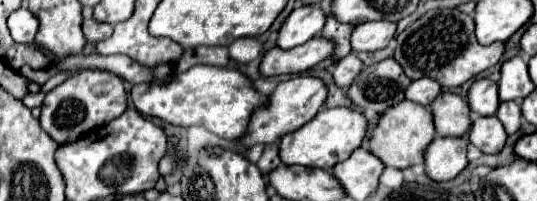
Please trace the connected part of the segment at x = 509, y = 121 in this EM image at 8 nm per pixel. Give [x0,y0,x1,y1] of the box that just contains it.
[495,100,521,134]

